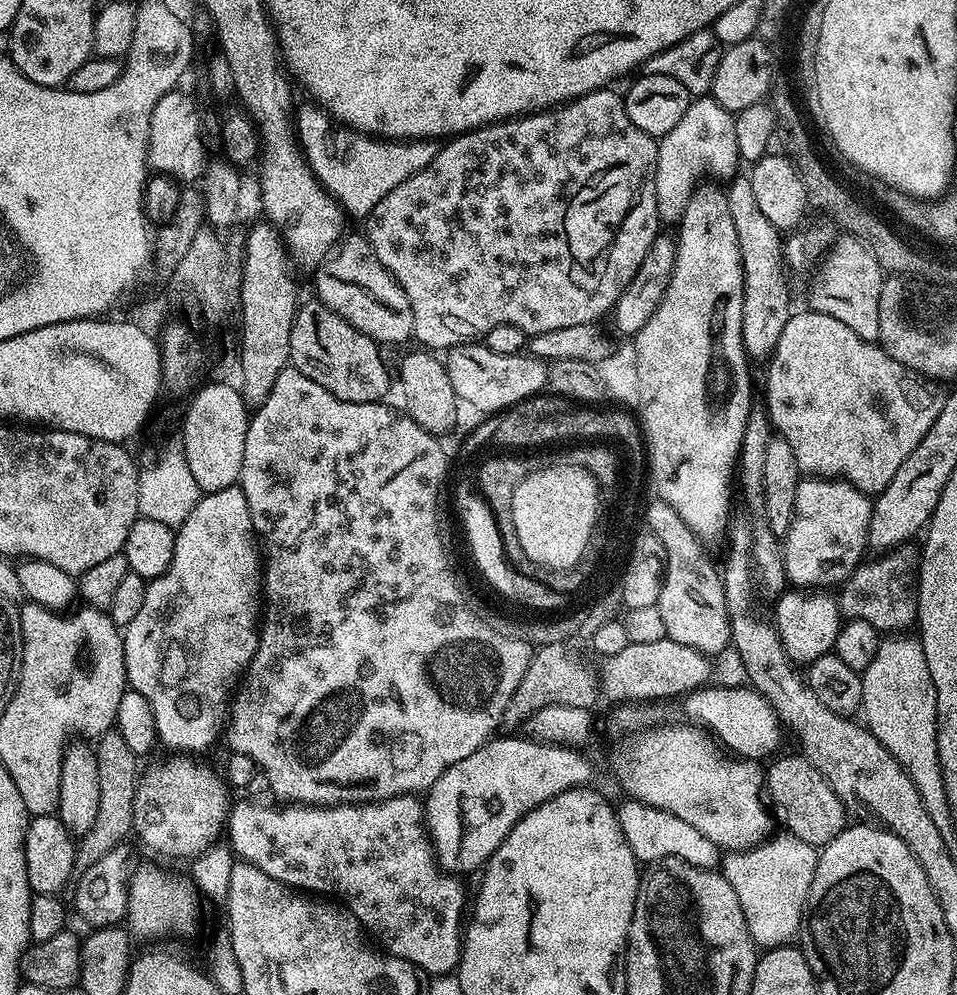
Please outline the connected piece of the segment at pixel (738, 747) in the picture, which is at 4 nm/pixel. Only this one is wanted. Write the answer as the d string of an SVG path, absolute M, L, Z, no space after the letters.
M705 686L699 689L701 720L699 723L725 749L728 747L732 751L729 753L737 757L757 762L763 761L763 756L771 757L777 751L775 748L780 744L782 721L765 696L751 686L743 686L744 688L712 687Z

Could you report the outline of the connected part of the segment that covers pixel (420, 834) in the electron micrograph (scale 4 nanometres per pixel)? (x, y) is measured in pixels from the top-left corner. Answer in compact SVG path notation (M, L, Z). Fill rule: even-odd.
M415 795L358 804L341 802L331 806L288 802L280 806L284 808L275 808L272 804L264 804L268 802L257 802L252 798L243 799L231 805L226 825L227 843L243 863L252 864L262 870L262 874L293 890L335 898L359 920L361 928L380 939L379 947L387 955L410 962L429 977L457 971L462 925L466 920L464 884L459 875L442 870L438 863L437 850L426 823L425 805L421 801L419 804Z

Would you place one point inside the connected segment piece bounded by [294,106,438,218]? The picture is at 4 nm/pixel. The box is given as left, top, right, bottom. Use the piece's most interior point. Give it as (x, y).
(356, 169)

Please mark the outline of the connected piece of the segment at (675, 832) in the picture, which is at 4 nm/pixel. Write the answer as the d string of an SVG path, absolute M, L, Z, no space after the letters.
M624 798L615 811L618 826L622 826L622 834L637 861L657 862L673 856L684 859L694 867L706 869L717 867L716 863L722 856L721 848L714 842L710 842L710 838L706 838L706 834L701 834L695 826L690 826L690 822L682 822L682 818L678 818L666 810L643 804L641 800L631 798Z

